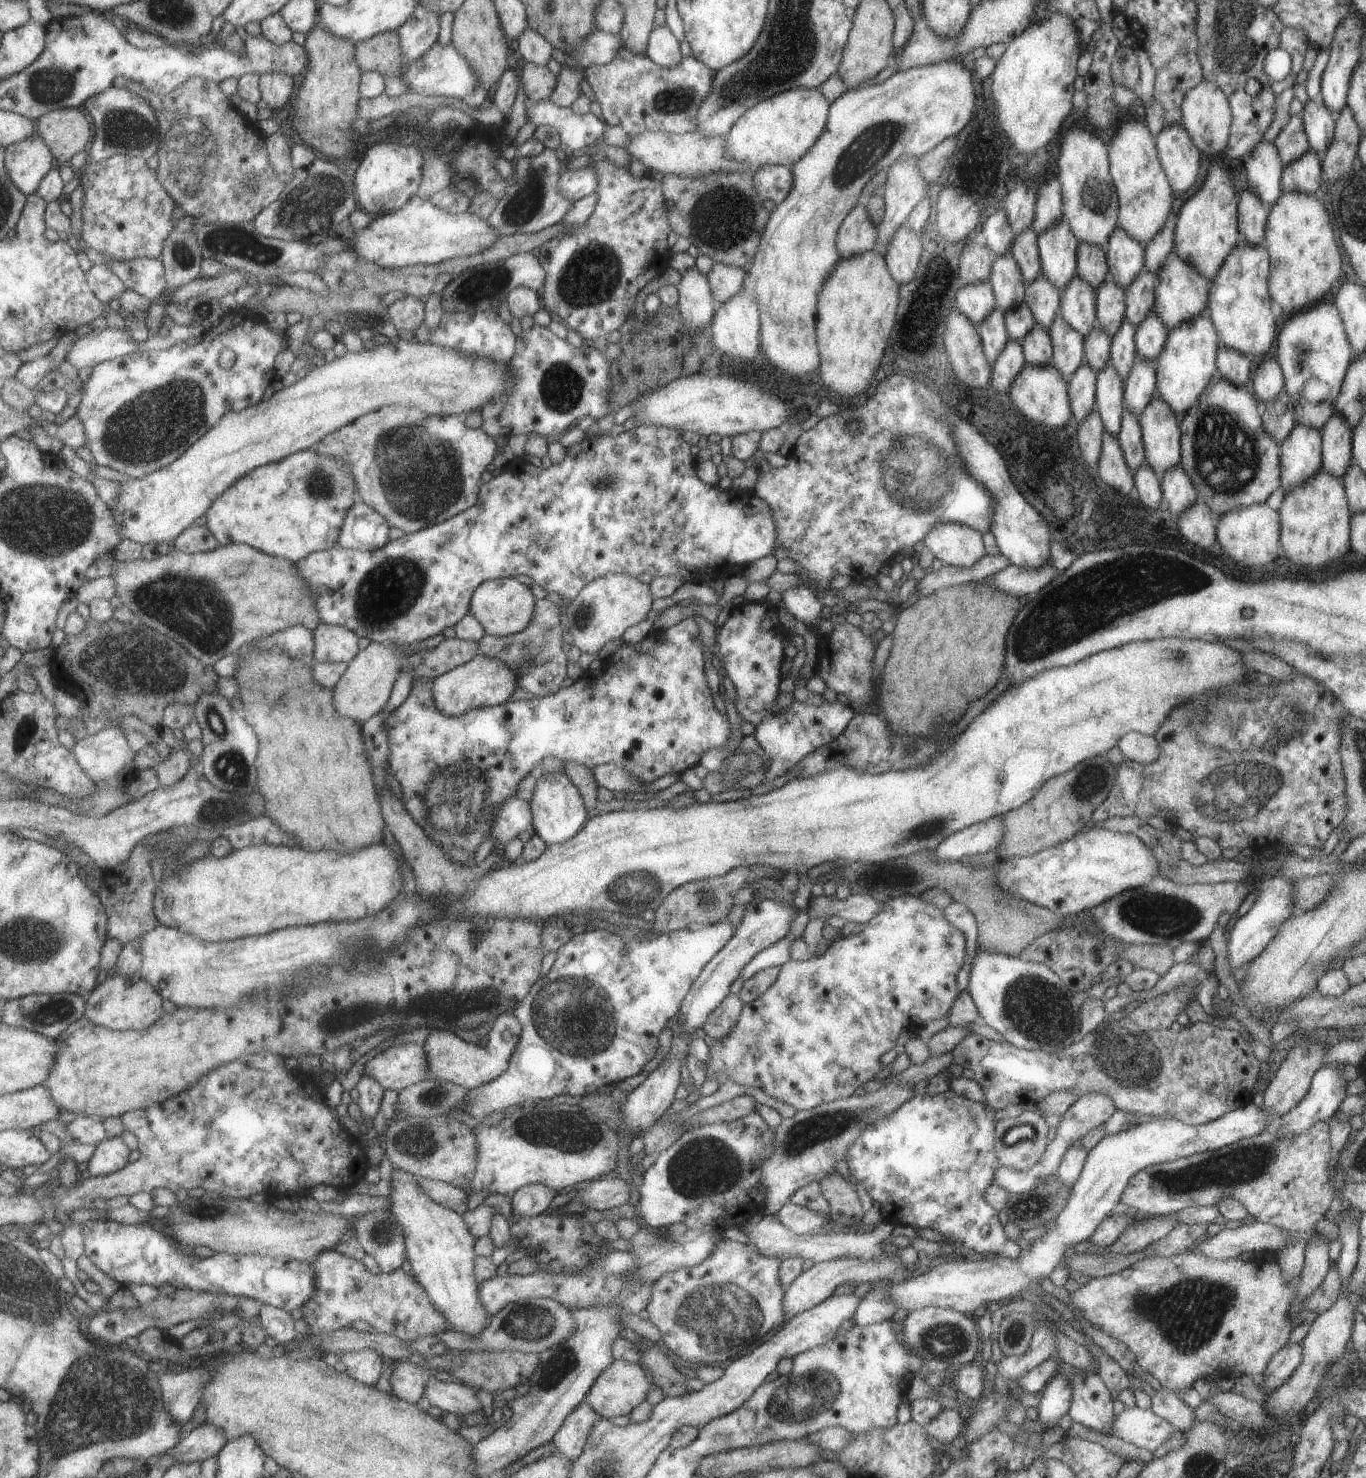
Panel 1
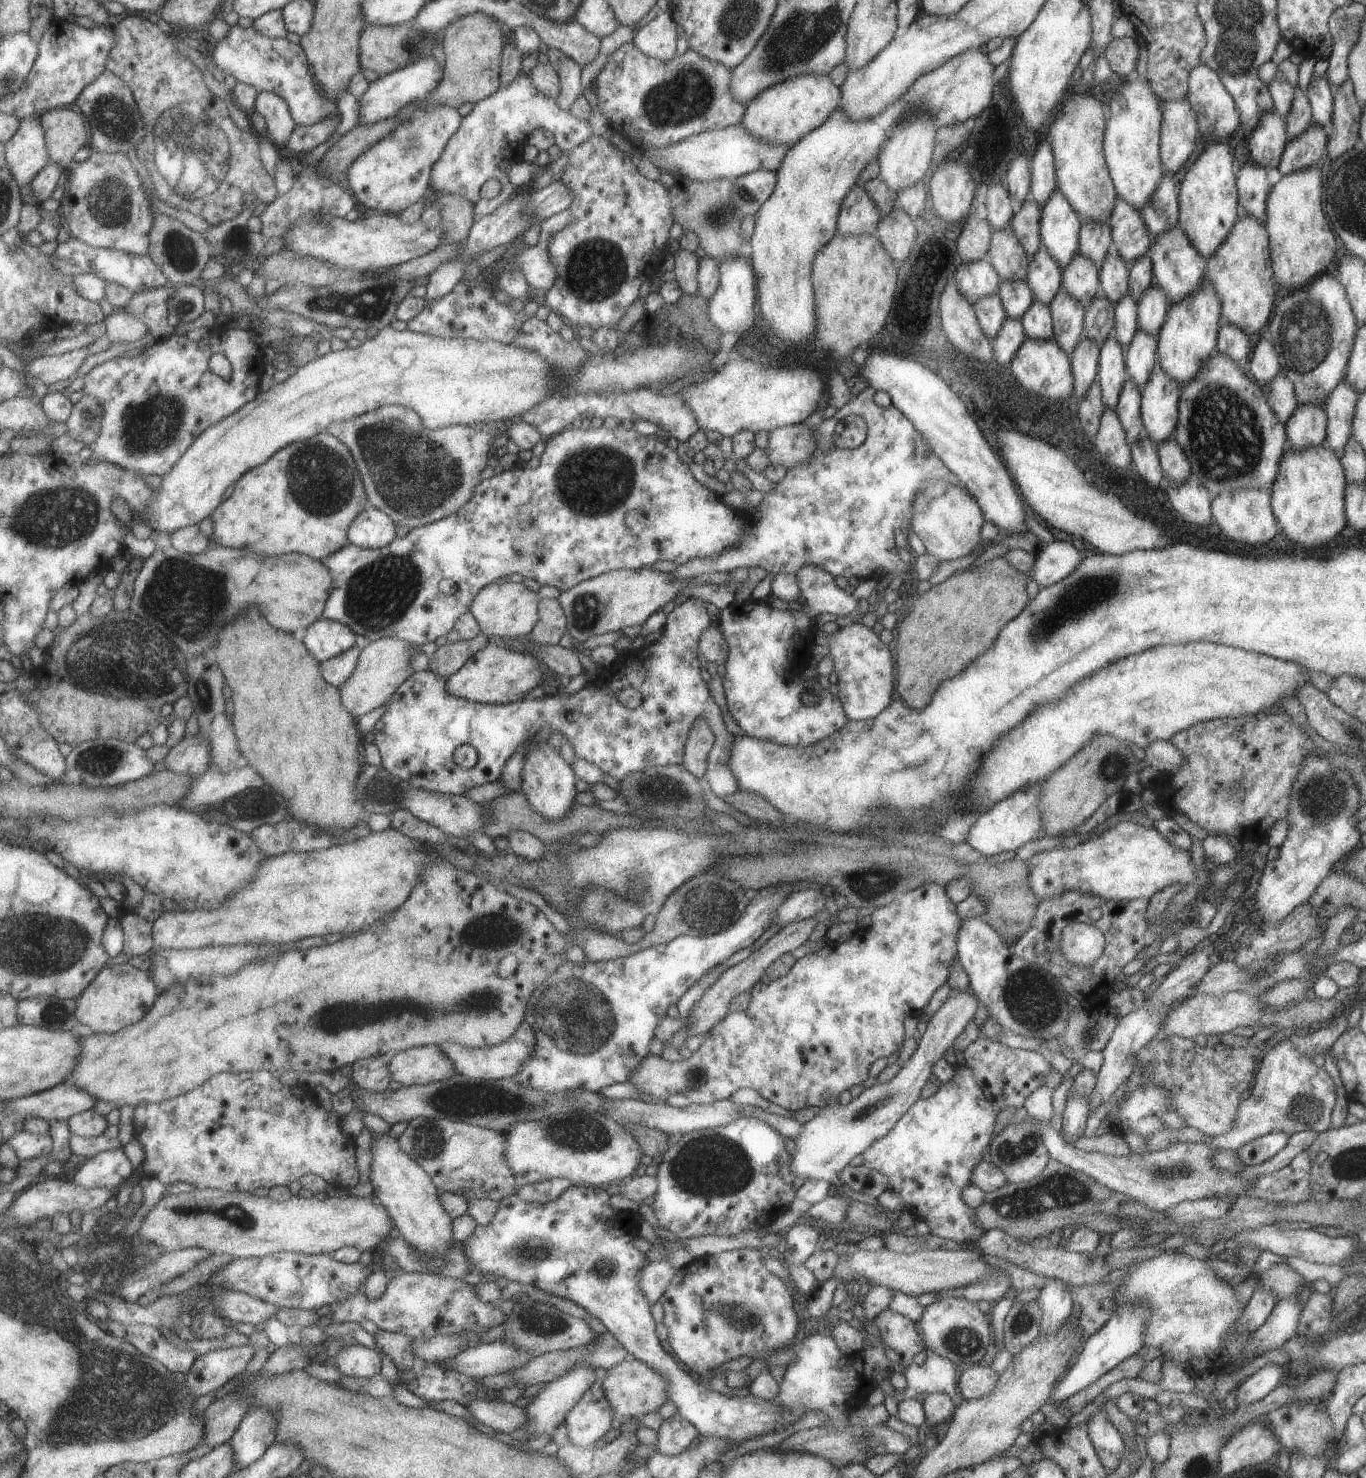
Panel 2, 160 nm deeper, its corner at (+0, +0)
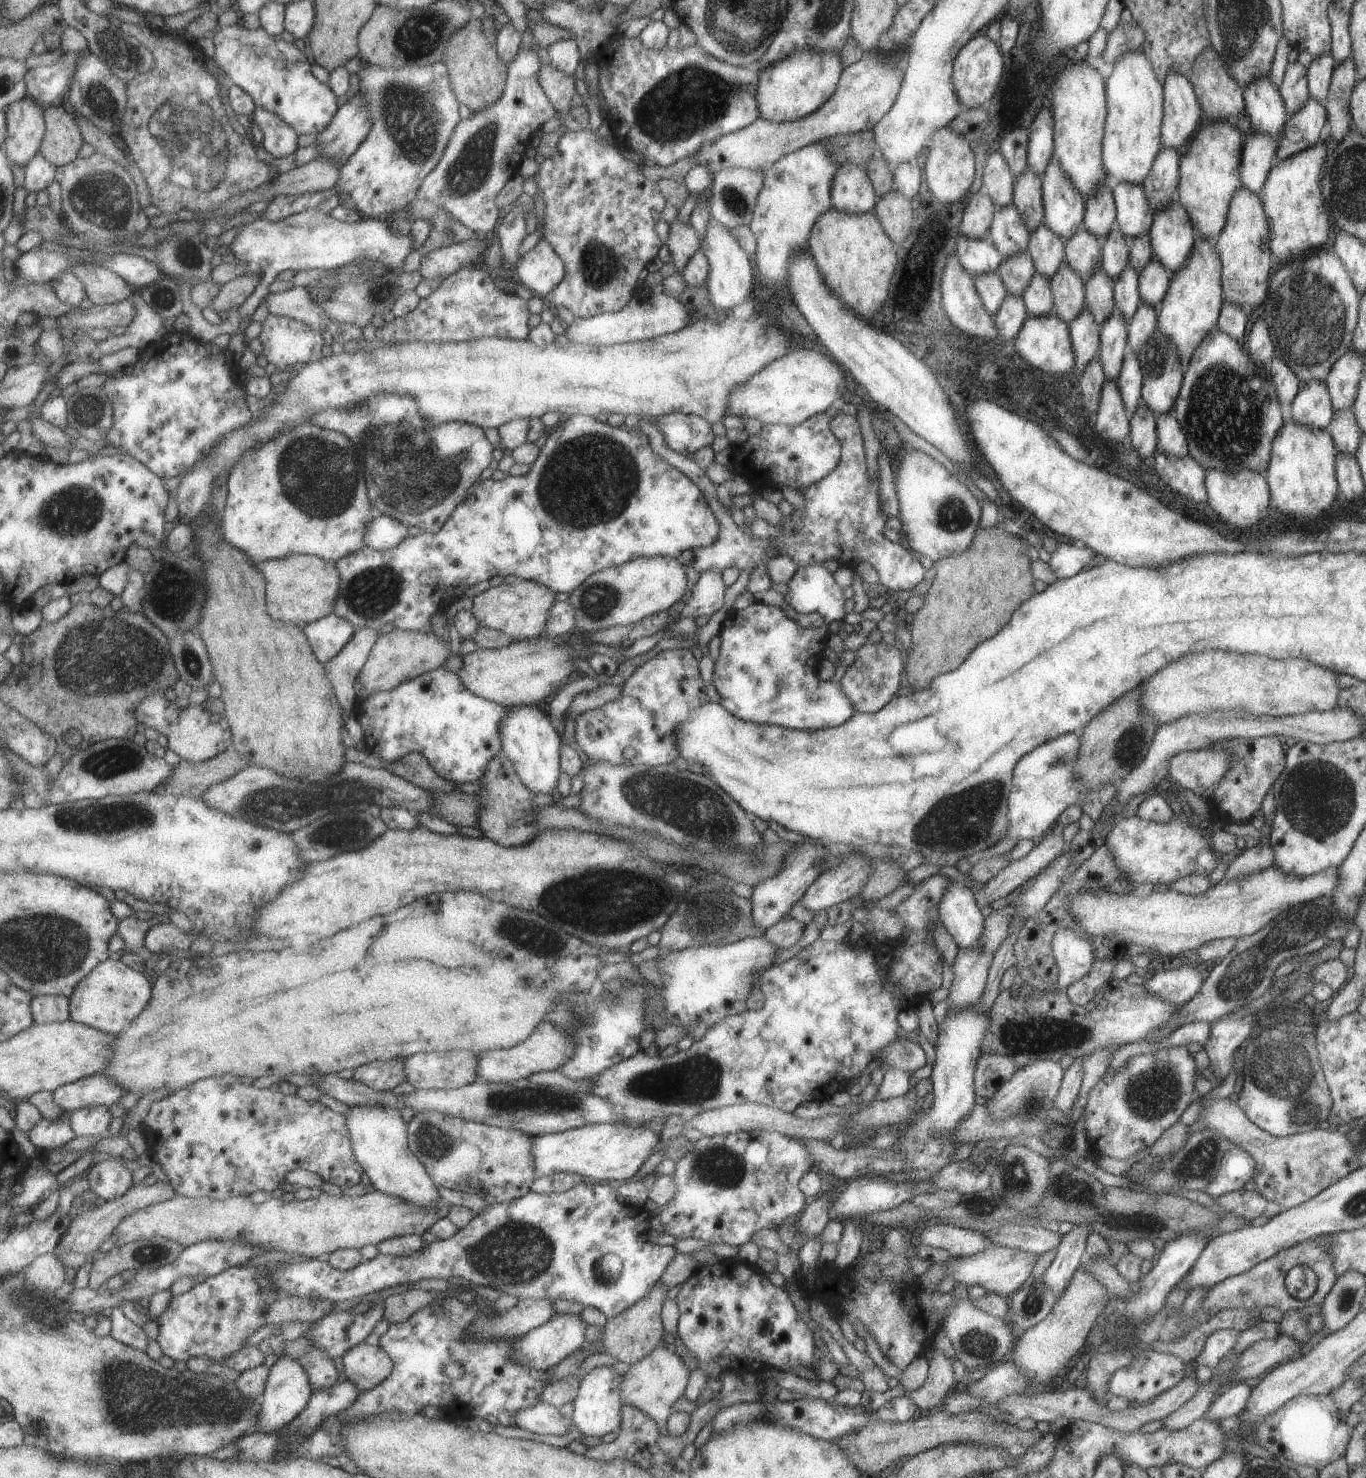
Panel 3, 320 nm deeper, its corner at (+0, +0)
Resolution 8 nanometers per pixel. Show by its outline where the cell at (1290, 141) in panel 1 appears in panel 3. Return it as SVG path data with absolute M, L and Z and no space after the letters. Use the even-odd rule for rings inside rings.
M1298 61L1288 63L1278 86L1286 112L1290 115L1304 105L1309 98L1307 69Z

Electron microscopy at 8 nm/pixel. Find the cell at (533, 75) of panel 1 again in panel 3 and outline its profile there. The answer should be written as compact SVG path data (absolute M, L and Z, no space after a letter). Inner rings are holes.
M543 64L538 74L540 86L555 107L555 112L565 116L570 109L570 100L575 91L575 78L557 70L550 64Z

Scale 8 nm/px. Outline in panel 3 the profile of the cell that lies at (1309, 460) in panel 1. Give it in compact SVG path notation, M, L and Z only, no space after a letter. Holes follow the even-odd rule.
M1317 379L1299 383L1290 407L1291 421L1318 429L1327 429L1334 413L1327 385Z

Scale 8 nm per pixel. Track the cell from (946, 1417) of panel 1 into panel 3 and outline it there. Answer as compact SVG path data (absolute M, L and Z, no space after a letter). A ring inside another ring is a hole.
M934 1346L925 1352L928 1362L926 1379L918 1389L905 1392L920 1414L933 1412L941 1406L943 1397L955 1386L951 1362L941 1352L941 1349Z

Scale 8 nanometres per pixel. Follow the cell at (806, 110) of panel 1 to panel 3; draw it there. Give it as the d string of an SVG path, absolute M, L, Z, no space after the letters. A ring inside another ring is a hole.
M791 49L784 57L757 70L758 85L755 100L760 117L769 122L792 121L806 117L817 110L834 93L843 69L841 57L836 50L826 50L820 53L815 49Z

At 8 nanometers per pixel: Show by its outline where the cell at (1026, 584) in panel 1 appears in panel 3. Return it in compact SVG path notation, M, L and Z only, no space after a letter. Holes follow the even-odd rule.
M1059 543L1050 554L1048 565L1058 579L1066 579L1083 570L1094 555L1089 547Z

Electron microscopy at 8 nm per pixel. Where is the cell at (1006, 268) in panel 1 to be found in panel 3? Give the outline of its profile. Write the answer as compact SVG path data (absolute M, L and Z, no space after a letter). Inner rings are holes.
M1012 202L996 208L987 236L1002 258L1027 250L1029 235L1024 220Z

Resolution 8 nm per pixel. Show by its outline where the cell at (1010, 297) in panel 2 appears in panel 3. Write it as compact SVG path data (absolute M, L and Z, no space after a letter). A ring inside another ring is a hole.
M1025 251L1001 259L996 268L1007 293L1020 295L1034 273L1030 254Z

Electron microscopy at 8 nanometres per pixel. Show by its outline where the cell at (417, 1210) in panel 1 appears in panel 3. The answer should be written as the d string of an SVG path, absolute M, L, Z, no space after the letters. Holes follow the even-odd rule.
M374 1105L349 1107L346 1114L352 1134L353 1148L358 1161L371 1180L375 1190L393 1195L418 1205L441 1205L443 1198L428 1167L411 1150L408 1139L408 1122L403 1120L397 1107Z

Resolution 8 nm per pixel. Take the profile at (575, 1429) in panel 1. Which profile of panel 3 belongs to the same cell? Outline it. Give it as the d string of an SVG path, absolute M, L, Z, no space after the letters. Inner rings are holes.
M607 1365L594 1367L580 1380L571 1414L572 1424L580 1434L602 1437L609 1432L617 1432L621 1422L620 1408L623 1405L621 1381L622 1376Z

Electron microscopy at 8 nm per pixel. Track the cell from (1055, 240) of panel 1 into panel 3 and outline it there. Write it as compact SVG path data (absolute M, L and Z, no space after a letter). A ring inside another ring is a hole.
M1055 158L1048 160L1040 181L1043 222L1066 241L1082 225L1085 198L1074 189L1068 174Z

